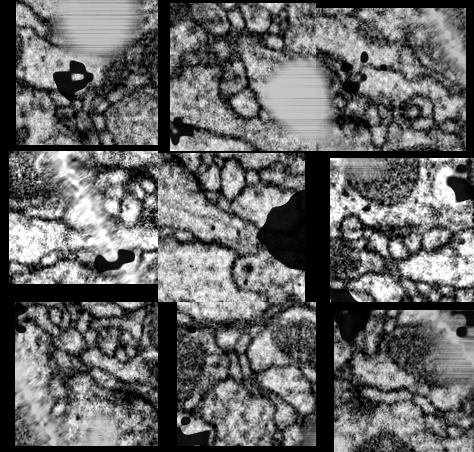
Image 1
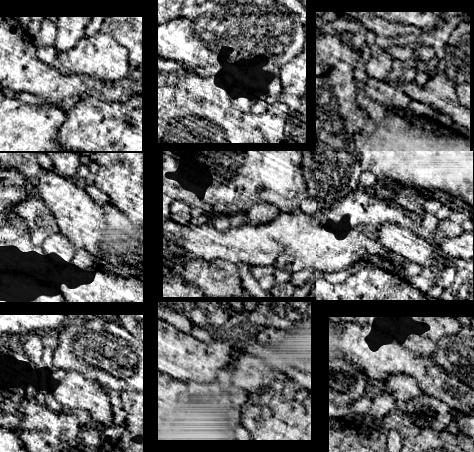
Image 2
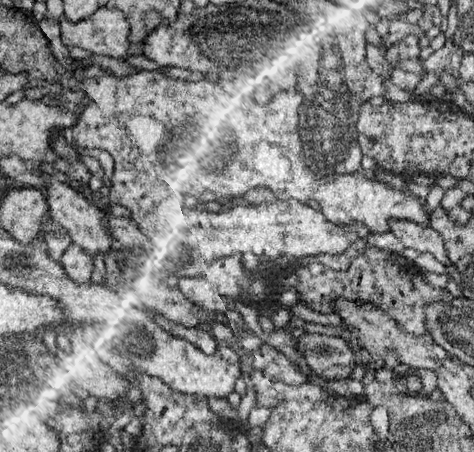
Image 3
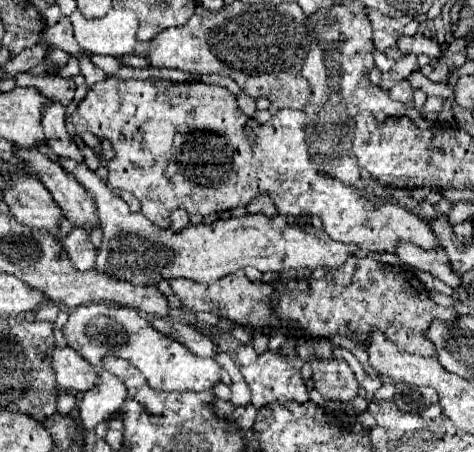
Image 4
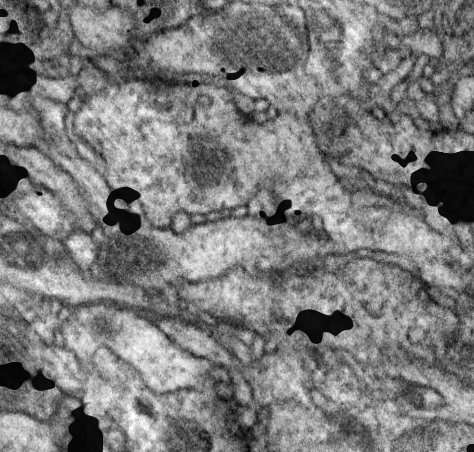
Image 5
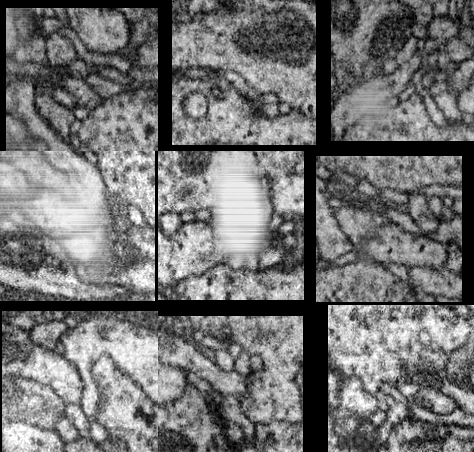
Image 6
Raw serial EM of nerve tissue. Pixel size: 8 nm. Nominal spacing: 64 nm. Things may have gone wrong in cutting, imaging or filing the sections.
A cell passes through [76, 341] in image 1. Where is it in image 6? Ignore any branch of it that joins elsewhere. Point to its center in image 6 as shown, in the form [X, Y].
[441, 28]

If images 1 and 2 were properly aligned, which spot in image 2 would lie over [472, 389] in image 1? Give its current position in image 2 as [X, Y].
[278, 68]

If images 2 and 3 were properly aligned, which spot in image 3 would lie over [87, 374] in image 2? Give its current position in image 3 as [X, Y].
[113, 363]

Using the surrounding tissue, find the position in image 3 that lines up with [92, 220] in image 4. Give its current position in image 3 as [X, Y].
[92, 236]

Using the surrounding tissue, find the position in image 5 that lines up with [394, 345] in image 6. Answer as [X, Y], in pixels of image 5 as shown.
[383, 341]

